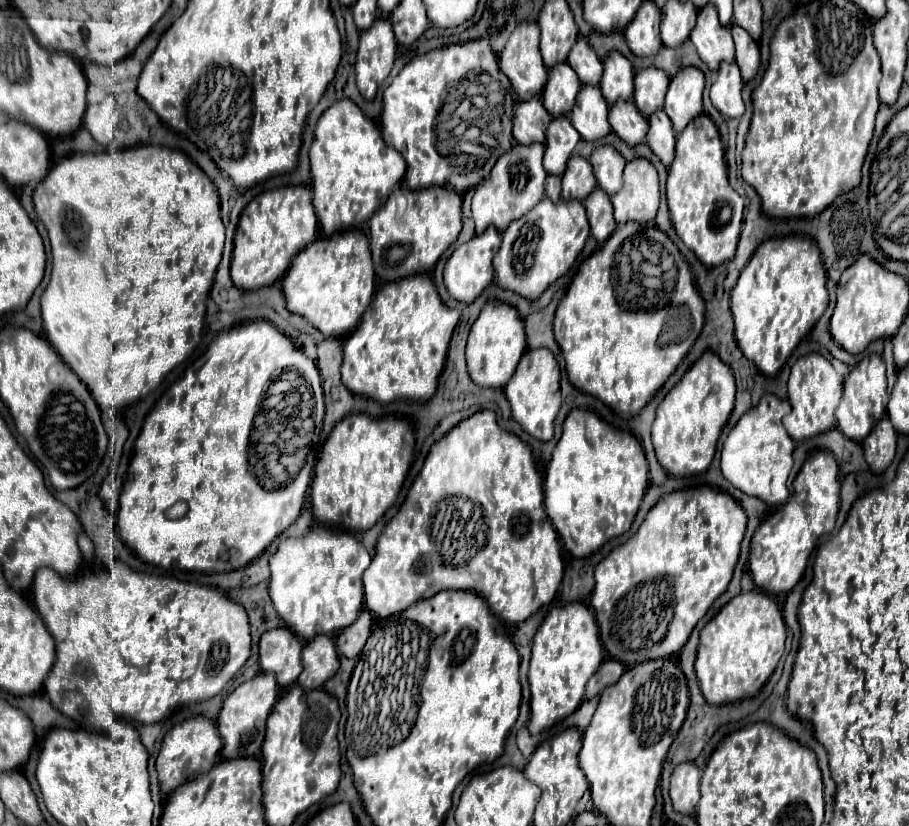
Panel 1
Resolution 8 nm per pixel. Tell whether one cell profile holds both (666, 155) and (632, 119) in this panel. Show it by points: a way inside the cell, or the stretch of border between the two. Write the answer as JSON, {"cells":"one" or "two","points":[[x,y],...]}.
{"cells":"two","points":[[645,143],[645,139],[649,130],[648,119]]}

